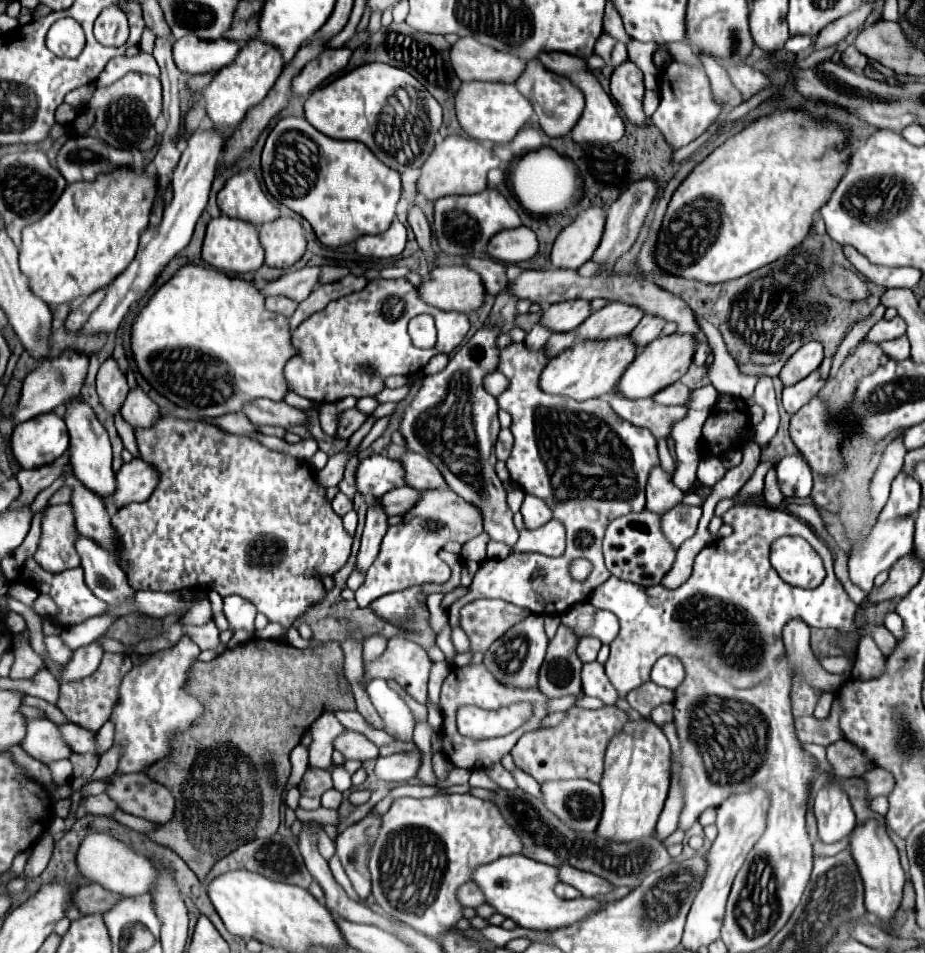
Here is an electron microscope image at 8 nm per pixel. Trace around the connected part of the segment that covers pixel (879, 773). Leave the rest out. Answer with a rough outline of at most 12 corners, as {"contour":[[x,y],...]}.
{"contour":[[881,767],[863,779],[869,799],[889,795],[895,787],[893,775]]}

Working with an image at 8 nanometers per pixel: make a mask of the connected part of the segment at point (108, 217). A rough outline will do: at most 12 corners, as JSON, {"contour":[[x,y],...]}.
{"contour":[[157,177],[67,185],[23,229],[19,265],[49,305],[133,261]]}

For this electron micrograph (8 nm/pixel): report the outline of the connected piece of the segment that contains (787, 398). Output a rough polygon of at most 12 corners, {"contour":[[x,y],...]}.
{"contour":[[813,371],[793,387],[783,389],[789,415],[811,401],[825,379]]}

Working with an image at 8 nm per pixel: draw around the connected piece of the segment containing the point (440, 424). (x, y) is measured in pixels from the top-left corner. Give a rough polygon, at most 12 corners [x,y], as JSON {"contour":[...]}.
{"contour":[[483,325],[423,377],[401,433],[479,507],[519,531],[495,473],[499,327]]}

